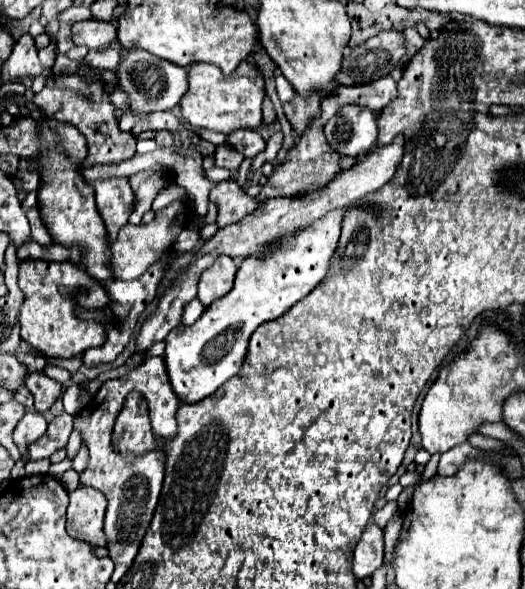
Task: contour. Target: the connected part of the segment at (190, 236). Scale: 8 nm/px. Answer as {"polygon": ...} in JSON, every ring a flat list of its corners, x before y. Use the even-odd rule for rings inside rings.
{"polygon":[[185,227,184,230,179,234,173,248,179,256,185,254,185,252,191,251,195,245,200,240,200,231,199,230,190,230,190,228],[183,252,183,253,179,253]]}

